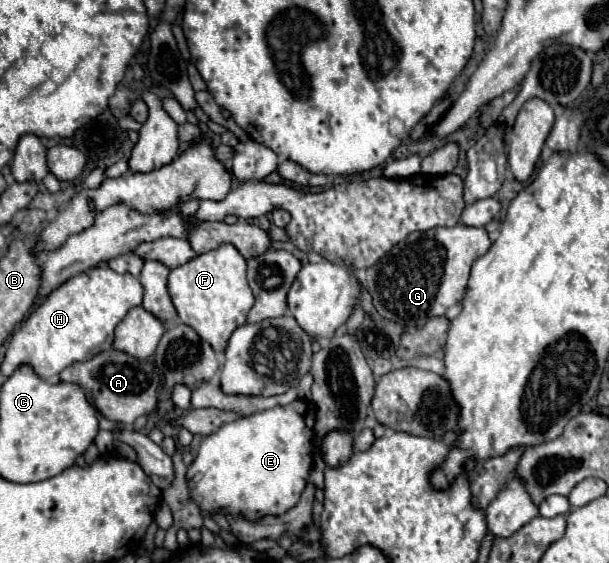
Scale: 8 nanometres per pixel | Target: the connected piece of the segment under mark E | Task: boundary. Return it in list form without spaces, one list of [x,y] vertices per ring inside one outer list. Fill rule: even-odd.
[[[297,398],[287,406],[275,406],[251,416],[241,416],[203,440],[193,464],[187,470],[189,490],[197,490],[197,504],[203,512],[221,512],[221,506],[229,506],[229,510],[245,510],[245,514],[253,518],[253,514],[281,514],[281,510],[289,510],[297,504],[313,462],[311,440],[315,414],[309,404],[309,400]]]

